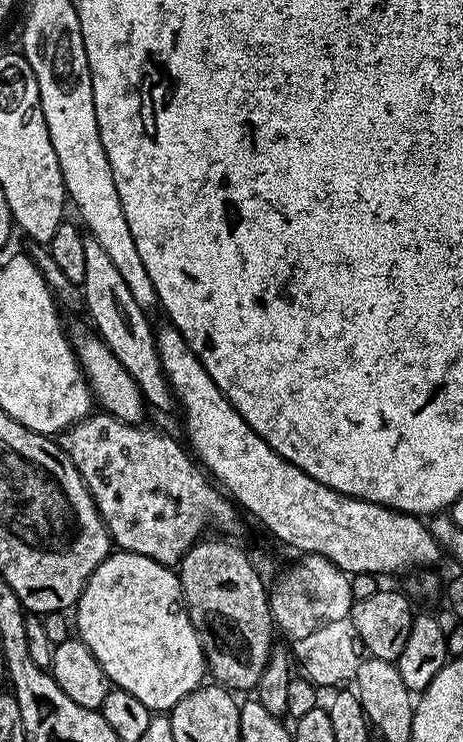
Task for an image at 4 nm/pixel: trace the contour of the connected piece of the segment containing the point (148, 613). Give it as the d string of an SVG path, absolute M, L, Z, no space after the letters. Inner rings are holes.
M123 550L113 551L100 563L98 570L94 570L94 574L90 574L90 578L76 603L74 615L76 615L75 635L88 647L90 654L94 654L94 658L98 658L98 662L108 676L109 681L115 687L126 690L126 694L134 694L134 698L138 698L138 702L142 702L142 706L151 708L153 713L167 713L179 700L186 698L186 694L190 694L195 688L201 687L205 683L204 646L200 643L199 632L196 631L196 627L192 625L192 620L188 617L188 609L184 603L184 591L180 588L179 575L169 565L154 562L154 558L146 558L142 554L134 554Z

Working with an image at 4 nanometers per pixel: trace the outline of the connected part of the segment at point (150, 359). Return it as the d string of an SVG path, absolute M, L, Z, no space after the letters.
M85 235L82 242L82 258L86 261L86 278L82 285L84 304L88 307L88 316L92 319L91 327L95 335L103 340L105 346L126 366L130 378L138 386L145 401L162 411L168 412L177 407L178 401L168 383L160 355L156 349L154 327L148 321L149 313L138 302L134 302L134 294L130 294L130 286L122 278L122 273L114 267L114 262L102 250L102 245L92 236Z

